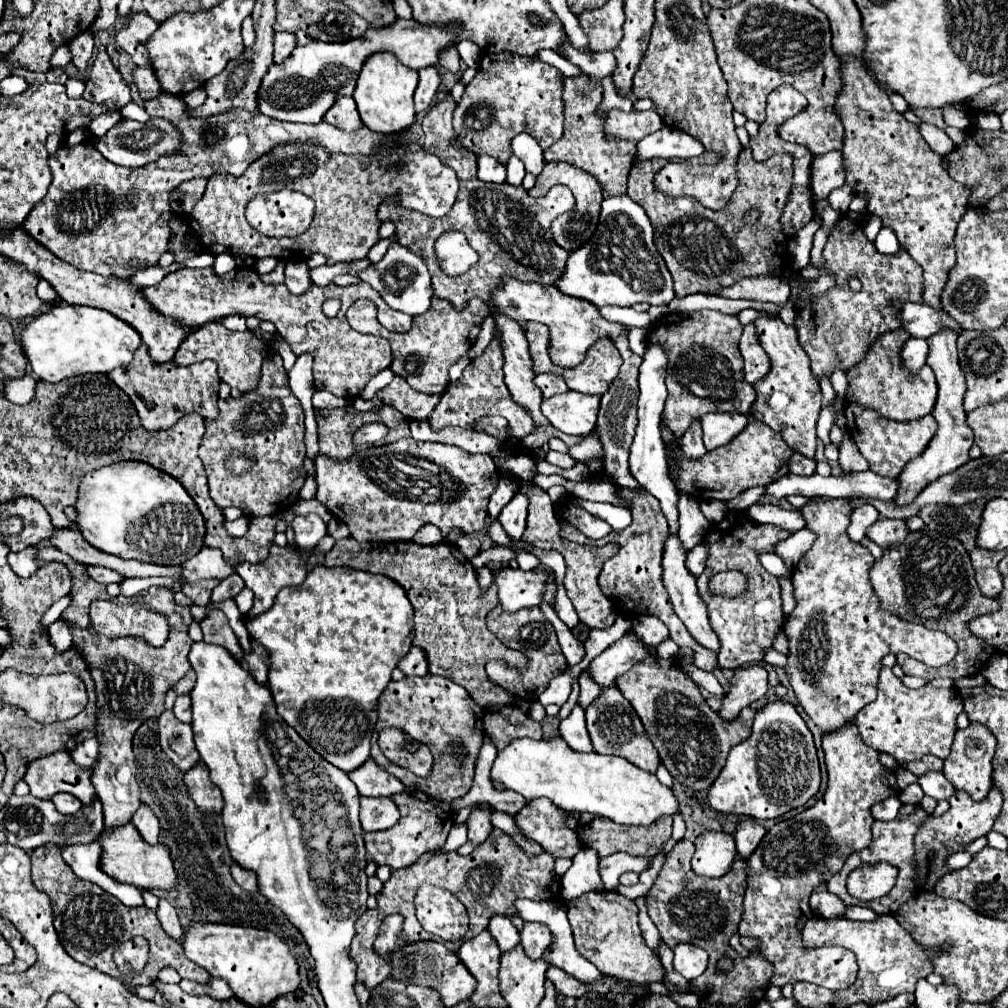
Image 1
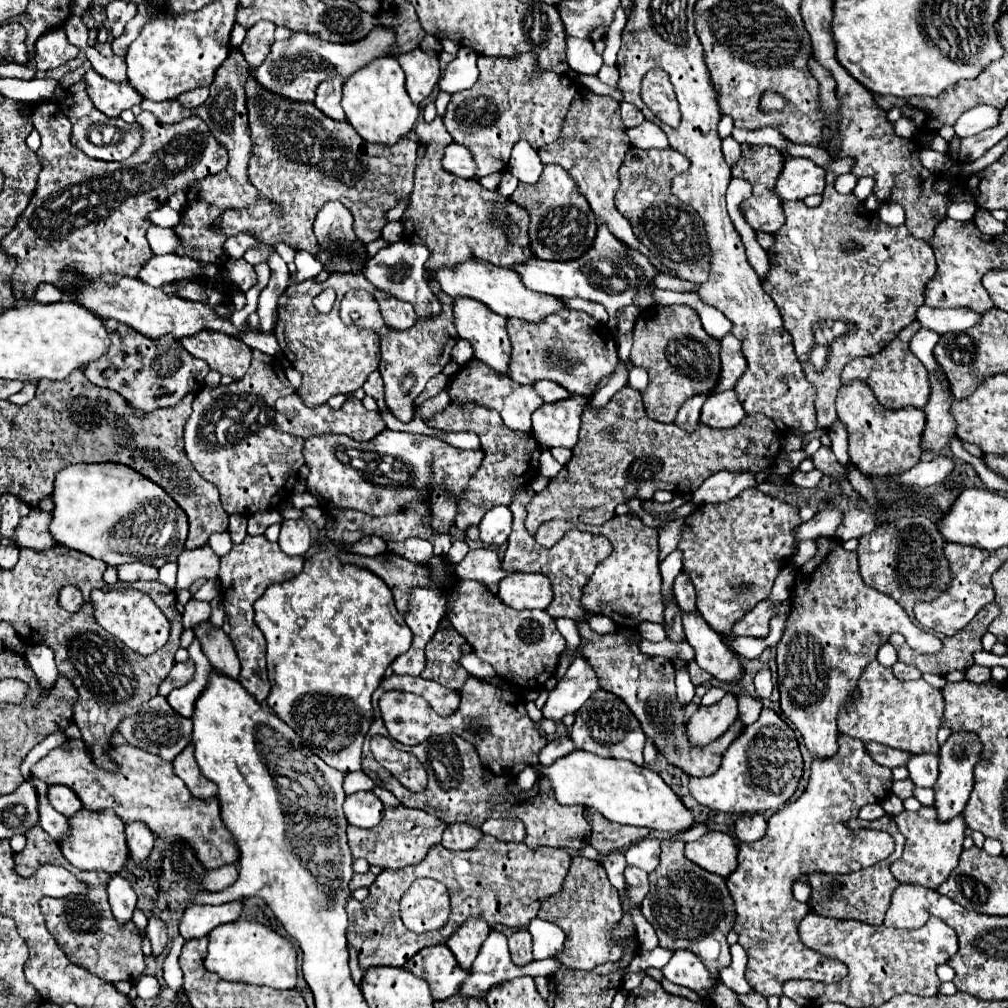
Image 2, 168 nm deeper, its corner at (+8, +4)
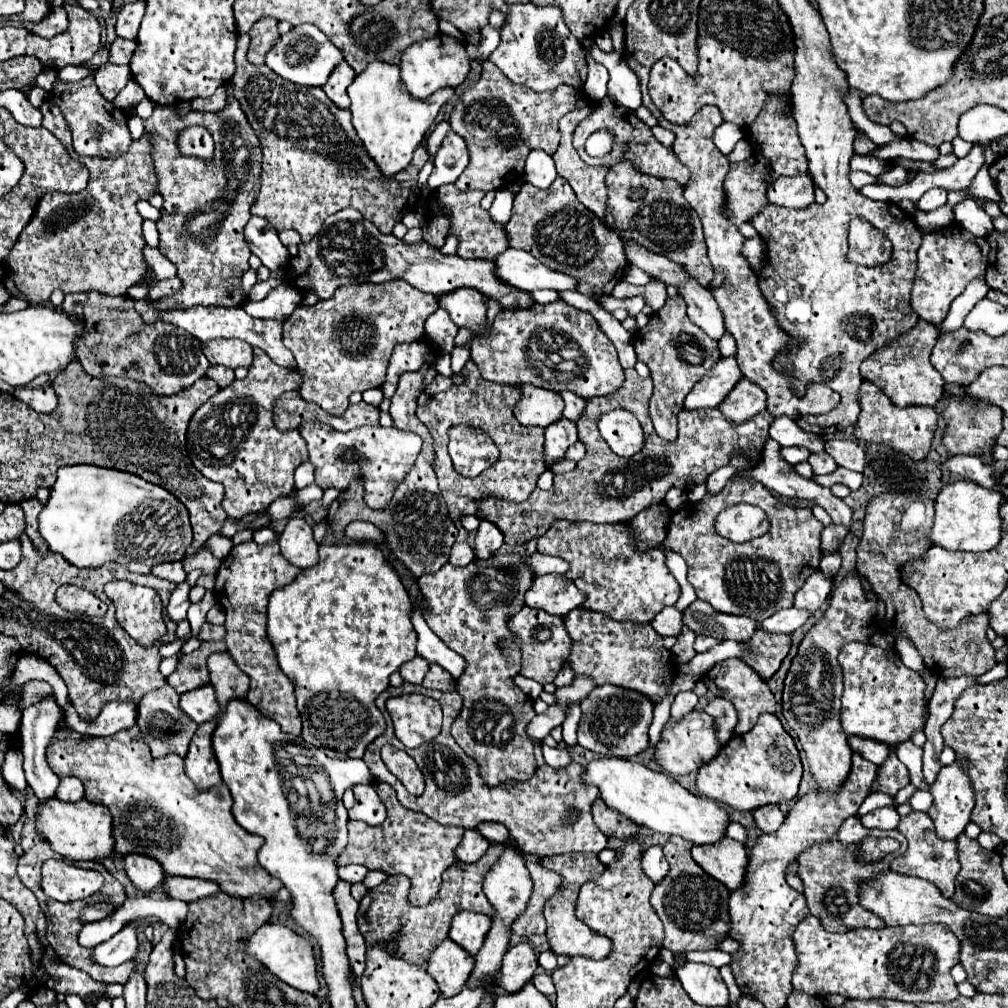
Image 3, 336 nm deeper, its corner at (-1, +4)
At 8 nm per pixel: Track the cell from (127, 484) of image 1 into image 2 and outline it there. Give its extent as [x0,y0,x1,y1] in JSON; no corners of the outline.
[49,463,187,567]

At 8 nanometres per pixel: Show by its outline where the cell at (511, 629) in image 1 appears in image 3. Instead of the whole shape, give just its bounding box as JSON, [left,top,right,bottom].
[508,607,572,685]

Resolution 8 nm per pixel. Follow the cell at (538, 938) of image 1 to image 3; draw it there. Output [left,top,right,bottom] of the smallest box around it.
[500,941,538,993]

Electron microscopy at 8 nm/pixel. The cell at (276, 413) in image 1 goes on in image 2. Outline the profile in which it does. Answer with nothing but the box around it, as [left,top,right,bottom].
[185,351,303,515]

